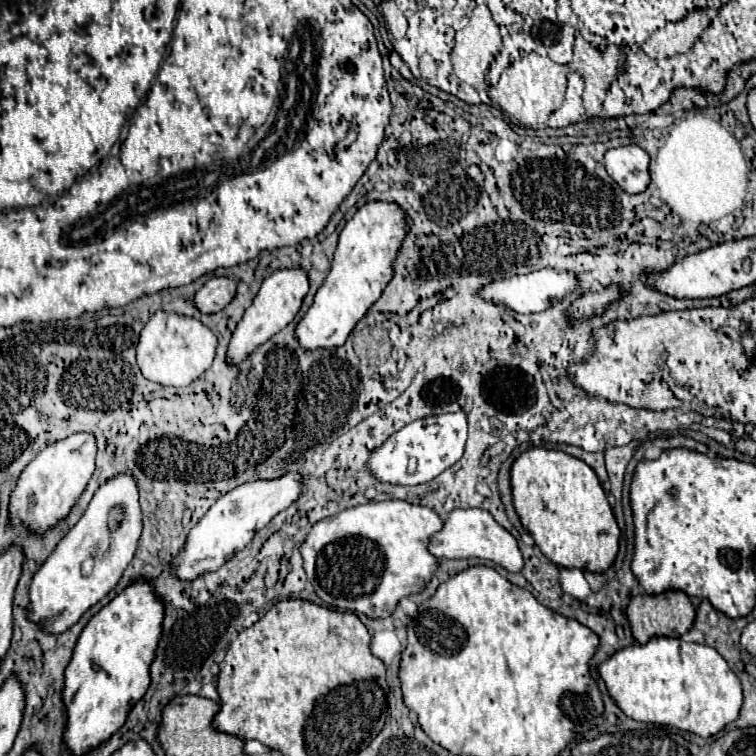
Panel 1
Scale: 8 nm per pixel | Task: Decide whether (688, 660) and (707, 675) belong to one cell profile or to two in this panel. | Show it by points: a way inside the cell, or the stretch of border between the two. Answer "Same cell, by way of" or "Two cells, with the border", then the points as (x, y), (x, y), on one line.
Same cell, by way of (700, 677)

